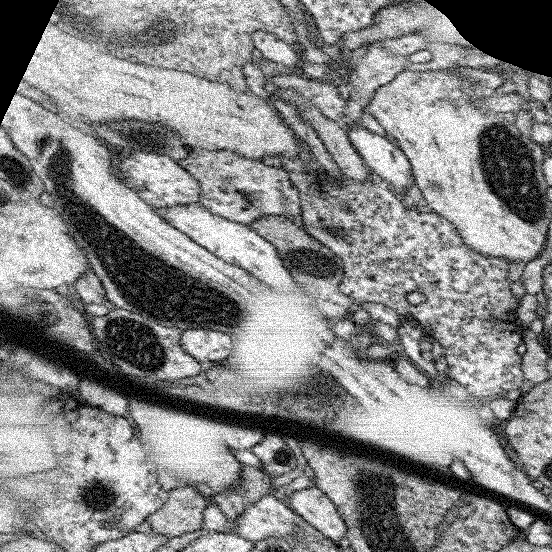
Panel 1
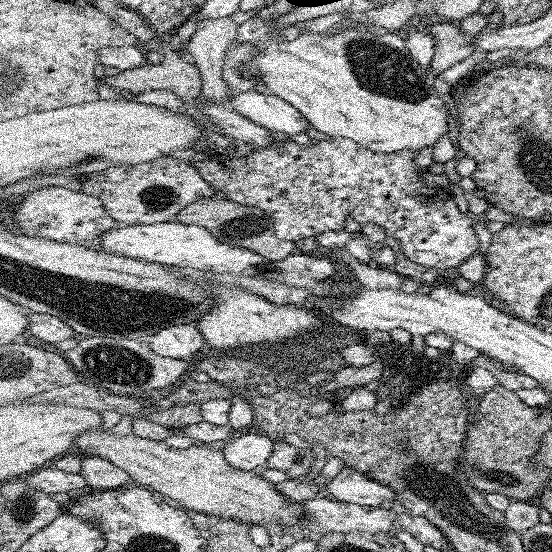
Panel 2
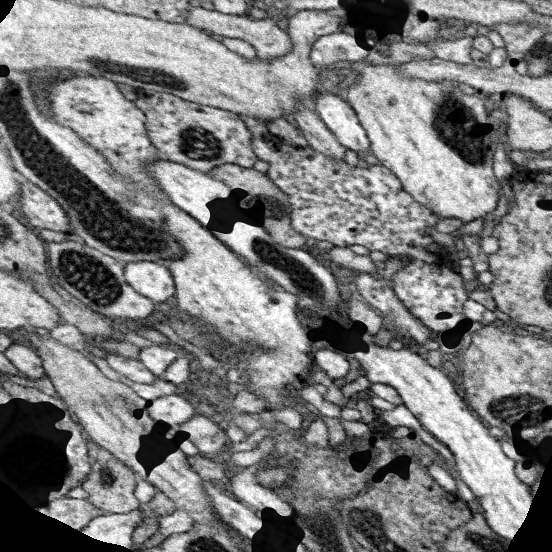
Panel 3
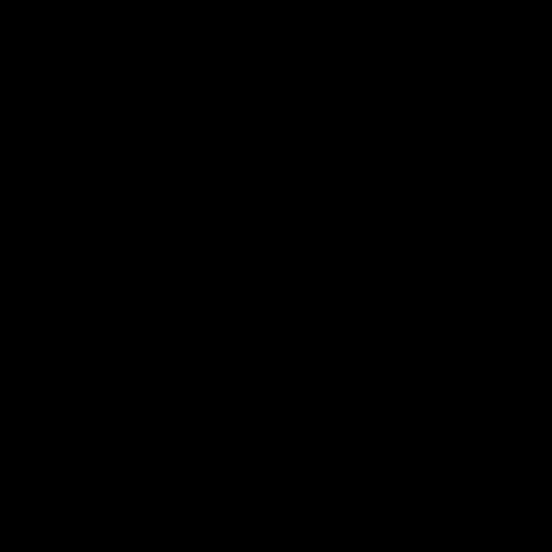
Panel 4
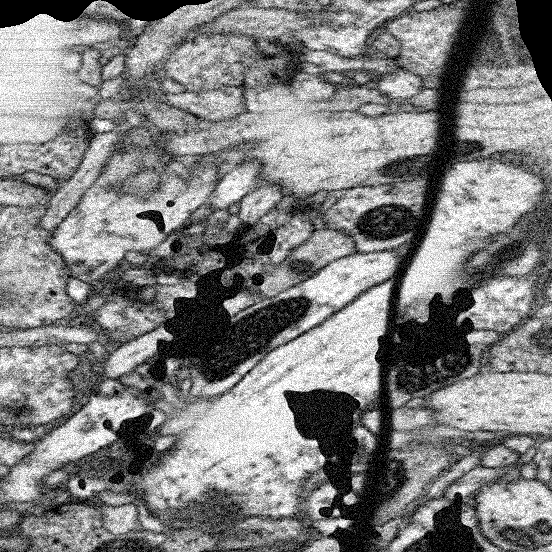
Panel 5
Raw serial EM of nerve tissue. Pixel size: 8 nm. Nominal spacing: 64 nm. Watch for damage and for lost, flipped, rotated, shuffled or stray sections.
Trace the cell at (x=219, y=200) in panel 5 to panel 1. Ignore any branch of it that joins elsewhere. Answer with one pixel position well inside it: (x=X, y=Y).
(x=387, y=160)

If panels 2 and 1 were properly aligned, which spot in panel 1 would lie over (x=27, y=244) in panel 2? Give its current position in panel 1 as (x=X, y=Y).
(x=111, y=191)

